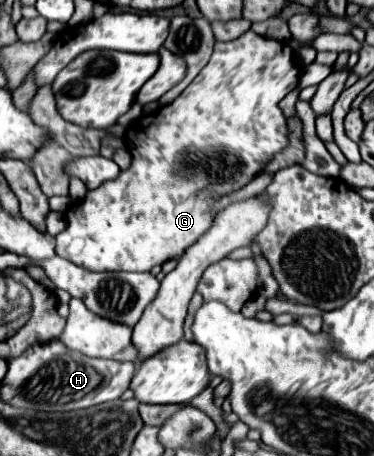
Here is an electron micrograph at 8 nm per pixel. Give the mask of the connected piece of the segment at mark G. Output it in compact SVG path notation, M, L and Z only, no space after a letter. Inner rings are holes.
M246 31L238 39L232 39L226 43L216 43L212 59L198 73L198 79L194 79L172 103L160 107L156 113L142 115L126 129L126 135L124 135L124 139L128 139L126 147L134 155L130 169L122 171L118 175L118 179L106 181L100 187L88 191L82 201L76 201L70 205L70 209L66 211L68 225L62 233L58 233L54 237L56 239L56 249L54 249L56 255L62 259L68 259L80 267L86 267L90 271L150 271L154 265L164 265L170 259L180 259L184 255L184 251L190 245L194 245L210 229L210 223L214 221L214 209L212 209L214 199L222 199L222 195L230 195L230 191L238 191L238 187L244 187L246 183L250 183L250 179L256 177L270 163L270 157L274 157L282 147L286 147L286 117L284 117L282 109L278 107L278 103L298 85L298 79L300 79L300 67L296 63L294 51L286 43L274 41L270 37L260 37L254 31Z

